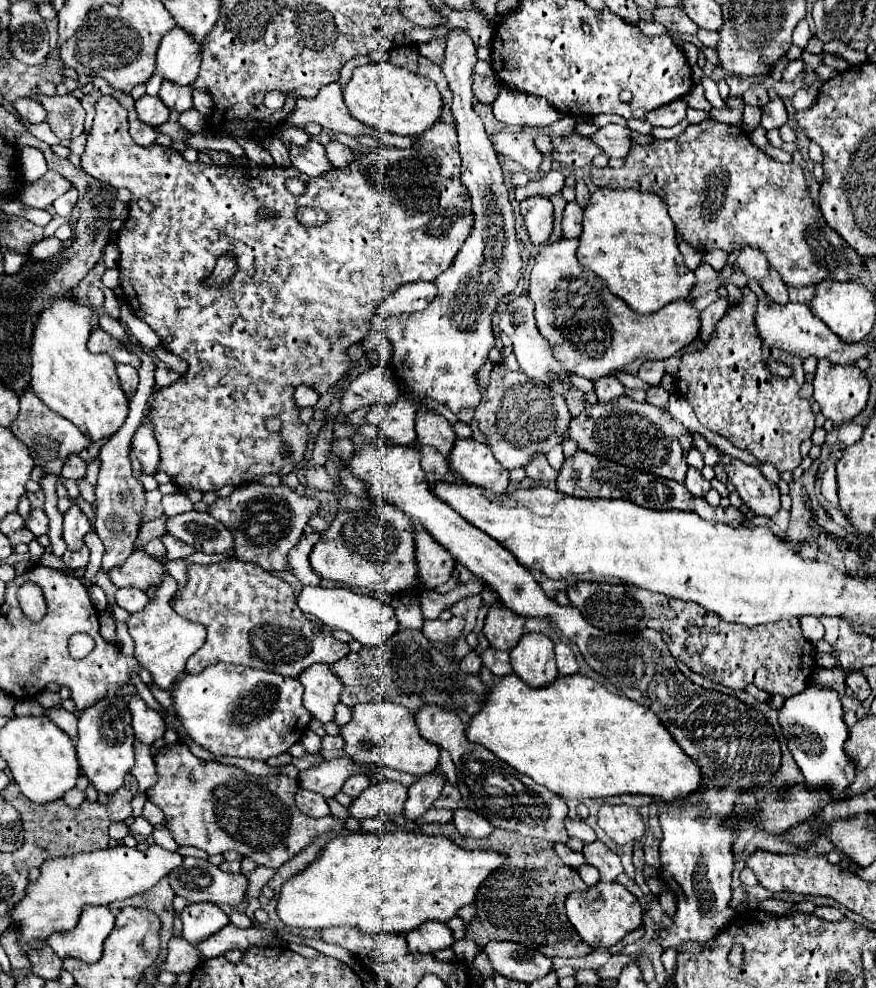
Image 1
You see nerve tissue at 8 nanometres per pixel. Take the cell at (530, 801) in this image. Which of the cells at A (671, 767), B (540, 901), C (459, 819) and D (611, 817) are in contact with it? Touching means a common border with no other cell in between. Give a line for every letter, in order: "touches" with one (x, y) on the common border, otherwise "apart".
A: touches (511, 765)
B: touches (524, 835)
C: touches (480, 814)
D: apart

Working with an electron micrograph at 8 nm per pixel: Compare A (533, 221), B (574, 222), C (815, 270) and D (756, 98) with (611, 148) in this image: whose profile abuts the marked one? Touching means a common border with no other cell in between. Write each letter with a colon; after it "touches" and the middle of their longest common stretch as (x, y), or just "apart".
A: apart
B: apart
C: touches (630, 149)
D: apart

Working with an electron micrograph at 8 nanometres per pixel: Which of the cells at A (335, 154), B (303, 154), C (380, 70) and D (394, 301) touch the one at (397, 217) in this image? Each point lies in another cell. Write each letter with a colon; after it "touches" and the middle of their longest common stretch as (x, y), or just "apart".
A: touches (345, 165)
B: touches (310, 176)
C: touches (428, 129)
D: touches (403, 285)

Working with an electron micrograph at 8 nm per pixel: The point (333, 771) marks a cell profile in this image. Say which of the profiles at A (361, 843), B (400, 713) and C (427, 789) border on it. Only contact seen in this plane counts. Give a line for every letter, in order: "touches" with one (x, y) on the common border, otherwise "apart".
A: apart
B: touches (356, 763)
C: apart

